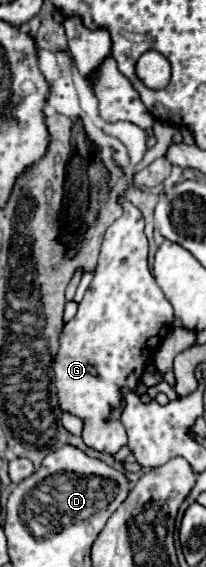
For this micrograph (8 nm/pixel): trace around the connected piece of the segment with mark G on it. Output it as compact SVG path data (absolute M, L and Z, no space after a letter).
M122 200L124 214L118 218L104 234L100 260L96 266L96 276L90 282L84 300L78 304L76 316L62 326L60 332L60 348L54 358L54 372L56 372L56 392L58 392L58 406L62 412L74 414L84 420L84 444L96 452L114 454L126 444L126 432L118 422L116 412L120 412L120 398L122 388L134 390L146 372L148 364L152 364L156 350L168 336L170 328L174 326L174 310L160 286L156 284L150 268L148 268L148 238L144 234L144 218L142 212Z

